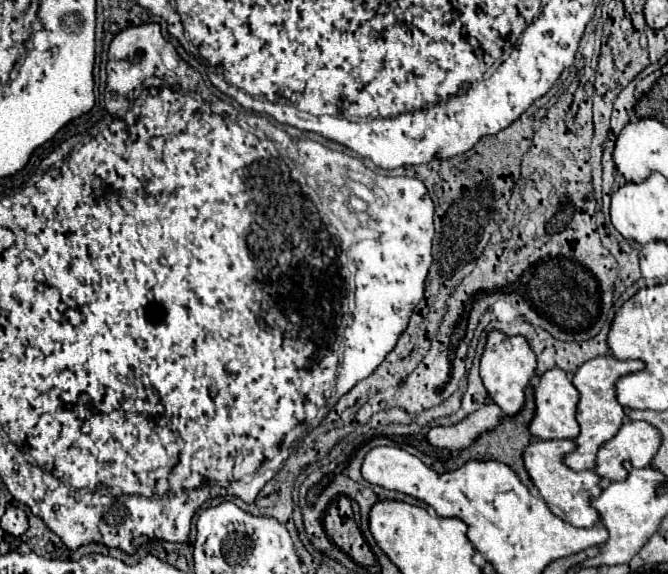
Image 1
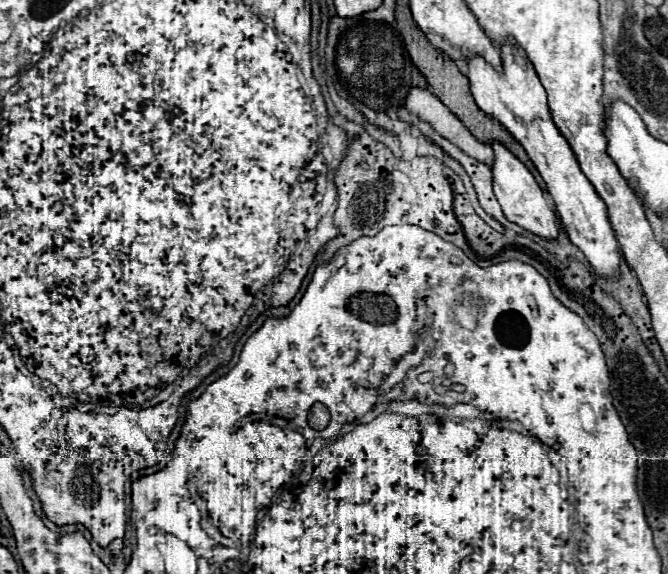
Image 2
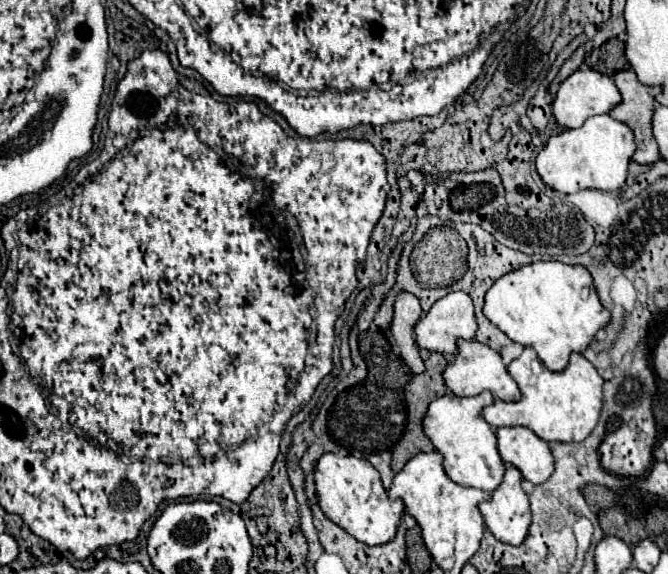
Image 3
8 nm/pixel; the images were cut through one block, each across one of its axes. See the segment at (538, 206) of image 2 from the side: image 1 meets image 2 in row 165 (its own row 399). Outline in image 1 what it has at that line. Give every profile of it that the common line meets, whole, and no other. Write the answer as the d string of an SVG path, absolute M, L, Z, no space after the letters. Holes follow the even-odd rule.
M492 330L488 334L482 358L480 358L480 378L490 394L490 398L502 408L506 416L514 416L524 402L524 386L534 376L536 356L524 336L506 336L504 332Z

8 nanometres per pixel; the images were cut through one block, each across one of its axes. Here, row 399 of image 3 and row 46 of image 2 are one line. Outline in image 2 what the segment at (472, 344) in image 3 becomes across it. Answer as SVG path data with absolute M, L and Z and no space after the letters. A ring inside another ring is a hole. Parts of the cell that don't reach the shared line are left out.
M512 38L500 44L502 72L496 72L496 68L488 64L482 56L470 56L466 60L466 76L470 80L472 96L482 112L494 116L522 144L528 158L534 162L540 176L544 178L550 196L554 198L564 230L568 232L572 244L576 244L584 252L594 272L600 276L614 276L618 274L620 252L614 230L606 216L606 206L596 194L594 186L588 182L588 178L582 174L566 138L554 126L546 104L546 90L542 88L524 50L516 46L518 44Z

